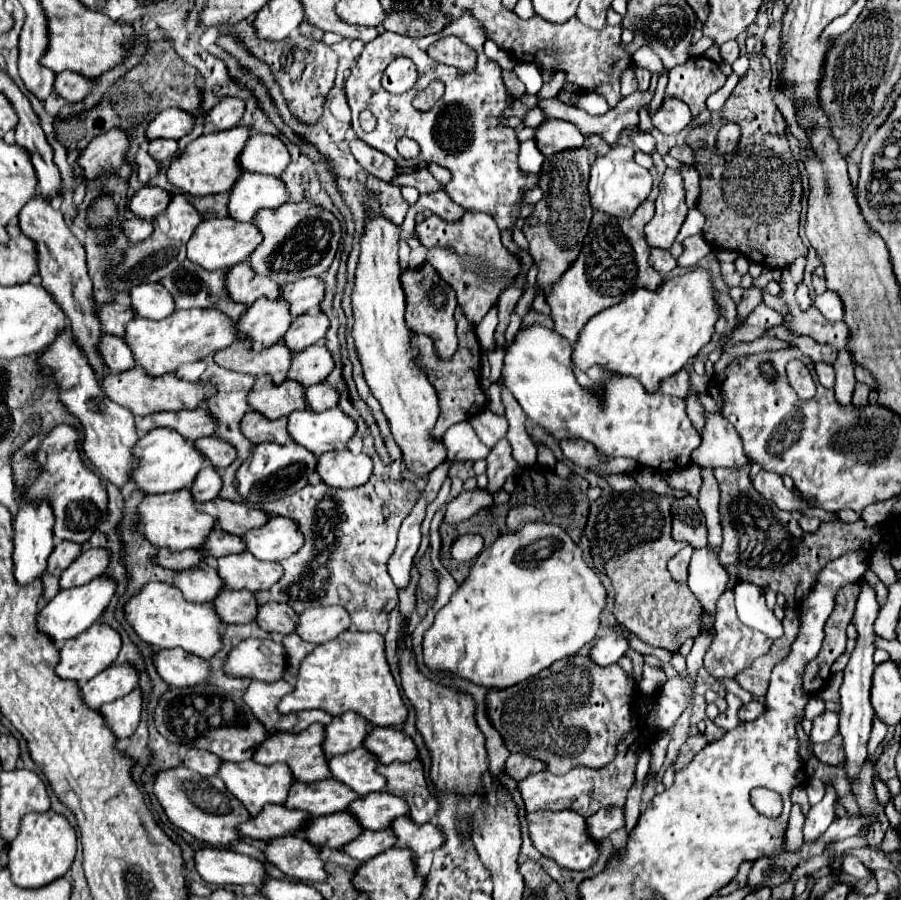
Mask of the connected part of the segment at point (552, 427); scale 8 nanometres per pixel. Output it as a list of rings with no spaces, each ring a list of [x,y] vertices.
[[[531,325],[527,329],[519,329],[513,343],[505,349],[505,365],[503,365],[503,385],[511,391],[511,395],[517,399],[521,409],[527,417],[531,417],[535,423],[539,423],[543,429],[547,429],[555,439],[565,437],[581,437],[585,441],[591,441],[599,451],[607,453],[609,457],[629,457],[637,459],[637,463],[657,469],[657,471],[675,471],[691,463],[691,453],[697,449],[697,443],[701,443],[699,433],[693,429],[687,413],[685,413],[685,399],[669,397],[669,395],[649,395],[641,383],[633,377],[619,377],[607,373],[601,367],[595,367],[595,379],[603,381],[603,391],[593,393],[587,389],[581,389],[573,375],[573,363],[571,363],[571,343],[557,335],[553,329]]]

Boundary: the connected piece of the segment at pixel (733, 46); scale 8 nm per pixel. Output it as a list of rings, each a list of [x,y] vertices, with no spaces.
[[[735,40],[723,43],[720,46],[720,54],[725,63],[733,63],[739,57],[739,43]]]

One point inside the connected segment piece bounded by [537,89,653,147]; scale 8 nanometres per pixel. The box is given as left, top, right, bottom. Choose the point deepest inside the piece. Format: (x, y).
(609, 127)

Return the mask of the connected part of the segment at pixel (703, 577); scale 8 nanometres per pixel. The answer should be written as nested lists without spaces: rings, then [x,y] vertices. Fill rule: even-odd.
[[[707,547],[695,549],[689,563],[689,589],[697,597],[703,607],[701,615],[701,631],[711,631],[715,623],[715,607],[719,595],[727,587],[729,575],[719,563],[719,552]],[[713,579],[713,585],[711,585]]]

